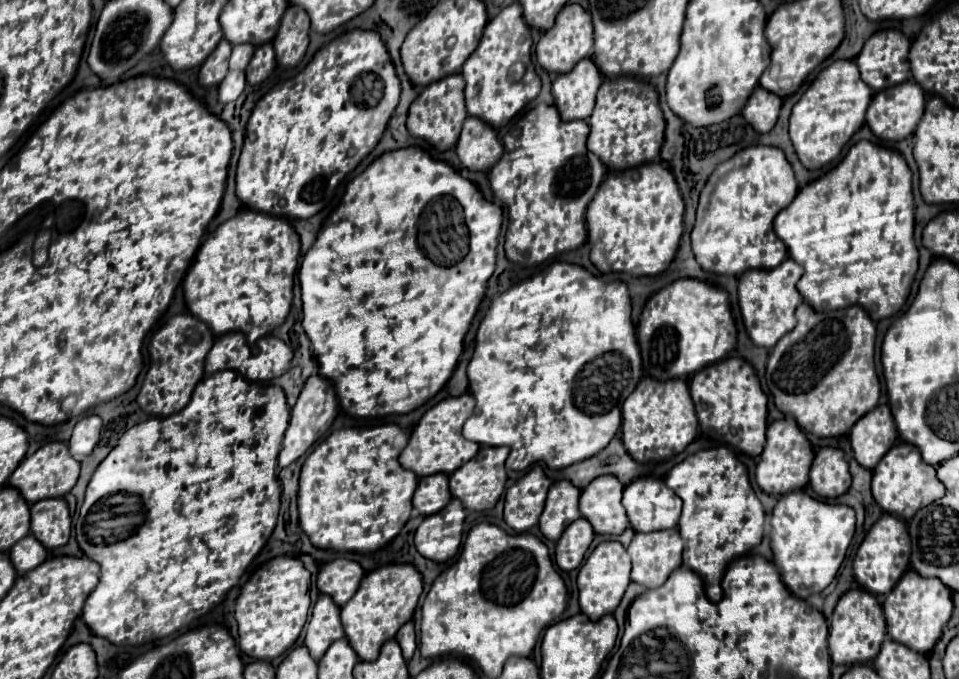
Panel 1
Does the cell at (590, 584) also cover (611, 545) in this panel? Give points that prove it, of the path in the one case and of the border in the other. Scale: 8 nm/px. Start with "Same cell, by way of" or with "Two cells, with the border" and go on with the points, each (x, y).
Same cell, by way of (597, 553)

